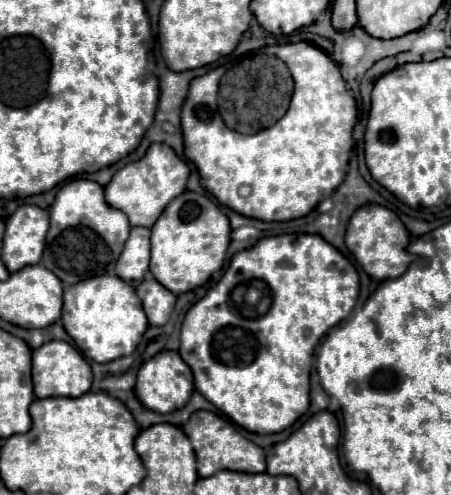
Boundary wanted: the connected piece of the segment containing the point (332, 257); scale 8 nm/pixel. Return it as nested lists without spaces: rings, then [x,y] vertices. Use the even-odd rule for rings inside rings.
[[[307,233],[263,237],[255,247],[235,253],[221,281],[187,311],[181,327],[179,355],[191,367],[193,377],[197,373],[195,389],[233,423],[259,435],[279,433],[309,409],[309,361],[313,359],[313,351],[331,327],[351,315],[357,295],[359,275],[355,267],[323,237]],[[251,279],[267,283],[271,307],[261,317],[245,319],[233,309],[231,291]]]

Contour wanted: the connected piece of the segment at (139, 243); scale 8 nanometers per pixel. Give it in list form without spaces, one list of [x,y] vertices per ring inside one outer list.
[[[133,227],[131,235],[123,247],[121,257],[117,259],[115,273],[123,281],[141,281],[149,267],[149,235],[145,227]]]

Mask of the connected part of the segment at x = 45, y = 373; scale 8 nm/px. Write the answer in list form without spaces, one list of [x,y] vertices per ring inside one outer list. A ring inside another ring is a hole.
[[[49,341],[33,351],[33,387],[37,397],[79,397],[91,389],[91,379],[89,363],[65,341]]]

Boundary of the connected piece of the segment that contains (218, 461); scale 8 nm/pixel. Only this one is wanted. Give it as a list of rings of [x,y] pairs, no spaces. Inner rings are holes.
[[[195,411],[189,421],[183,425],[185,435],[191,441],[191,447],[197,455],[197,473],[199,477],[211,477],[217,471],[243,471],[243,473],[263,473],[265,471],[265,453],[261,447],[245,439],[229,421],[211,413]]]

